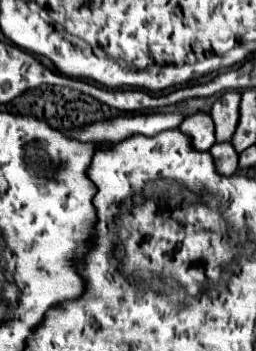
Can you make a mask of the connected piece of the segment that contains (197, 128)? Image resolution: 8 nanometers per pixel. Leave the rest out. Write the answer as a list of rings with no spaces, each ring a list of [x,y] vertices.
[[[198,111],[198,113],[190,115],[190,117],[186,117],[184,125],[180,125],[180,129],[192,137],[192,145],[198,151],[210,149],[212,143],[216,141],[214,139],[214,121],[212,121],[210,113]]]

